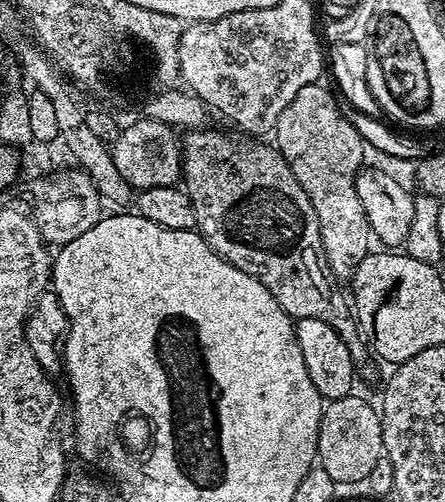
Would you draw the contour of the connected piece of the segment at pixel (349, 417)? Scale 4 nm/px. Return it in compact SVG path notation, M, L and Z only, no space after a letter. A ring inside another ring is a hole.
M355 392L324 405L316 457L319 466L335 483L364 483L377 460L384 454L382 415L376 407L374 409Z

